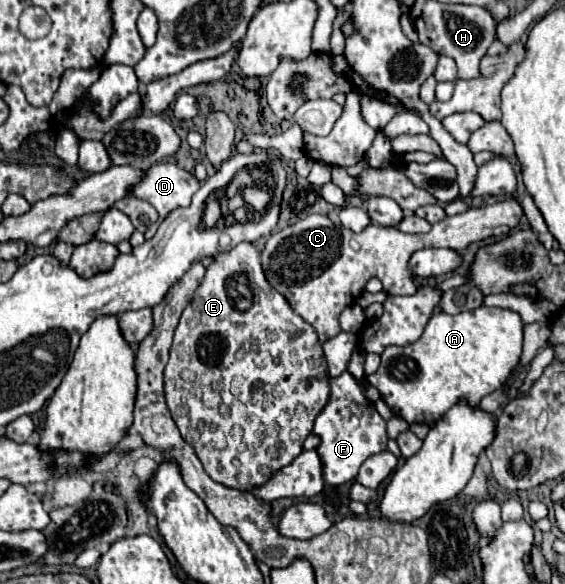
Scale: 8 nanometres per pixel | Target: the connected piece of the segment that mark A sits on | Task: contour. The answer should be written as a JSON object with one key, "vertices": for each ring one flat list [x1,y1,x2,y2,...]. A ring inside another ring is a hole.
{"vertices":[[479,306,471,312,459,312,455,316,445,312,435,312,421,338,409,346,389,346,381,354,381,366,375,374,367,376,367,382,381,392,385,404,395,416,401,416,409,424,429,424,433,426,451,406,465,400,471,408,477,408,481,398,499,390,511,370,517,366,523,344,523,320,513,310]]}

